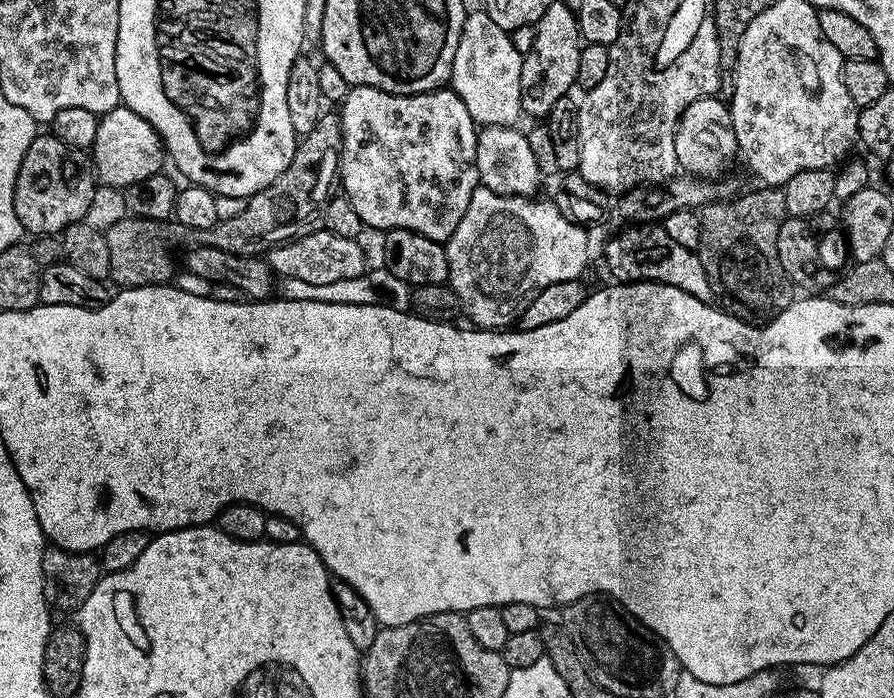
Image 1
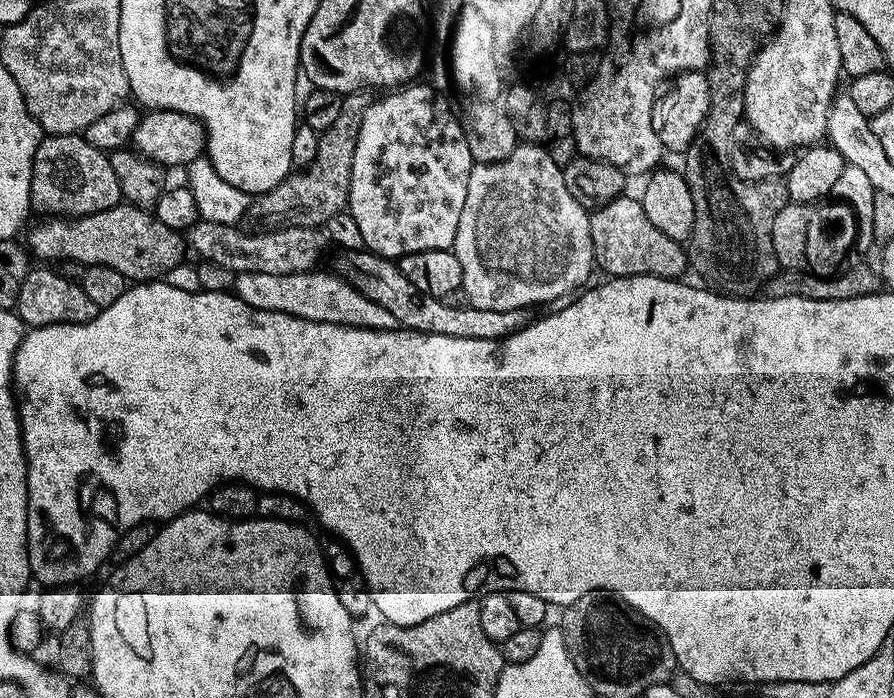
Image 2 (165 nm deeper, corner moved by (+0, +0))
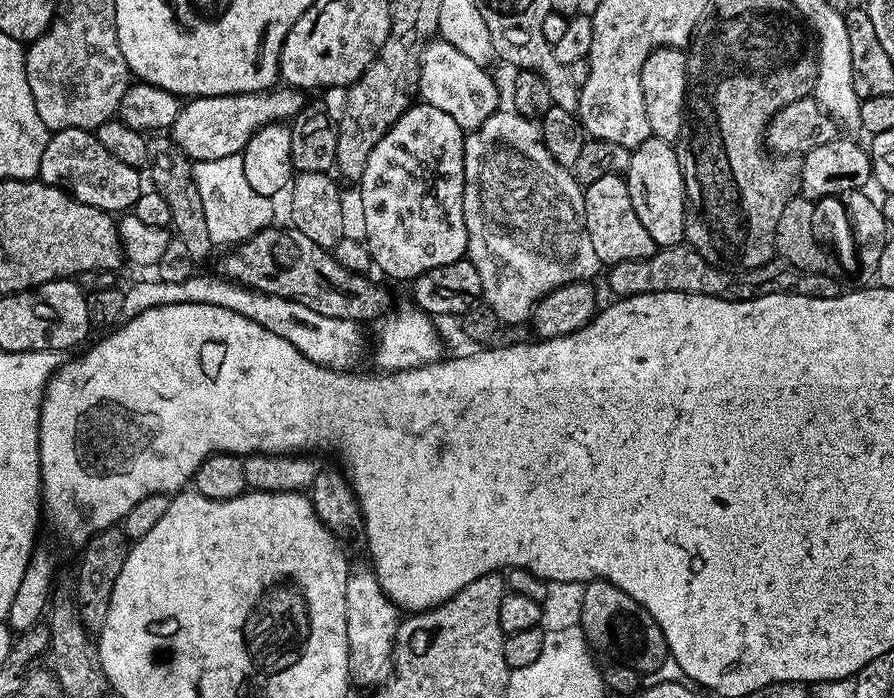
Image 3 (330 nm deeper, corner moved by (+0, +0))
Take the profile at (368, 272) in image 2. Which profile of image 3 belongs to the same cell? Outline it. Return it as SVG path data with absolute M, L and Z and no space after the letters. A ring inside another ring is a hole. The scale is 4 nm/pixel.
M271 226L254 234L248 240L242 240L235 245L220 260L219 275L225 280L235 280L237 284L245 284L266 294L274 294L282 298L290 298L294 302L302 302L302 306L310 306L310 310L318 310L318 314L330 314L330 318L346 318L357 322L372 320L388 304L388 292L380 284L368 280L367 275L346 270L339 264L329 249L318 246L311 238L306 238L297 228Z

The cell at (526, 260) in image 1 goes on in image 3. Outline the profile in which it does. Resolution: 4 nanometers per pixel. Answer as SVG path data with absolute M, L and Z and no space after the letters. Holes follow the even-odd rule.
M497 110L482 126L471 129L464 138L464 221L466 222L466 234L468 235L468 251L466 258L478 270L478 278L482 278L482 300L489 304L499 318L501 325L520 324L529 319L536 304L546 294L558 290L567 284L573 284L579 280L588 282L592 275L602 268L598 254L594 254L594 246L590 243L590 234L586 230L584 221L584 188L579 180L572 175L569 169L564 168L550 154L544 145L544 139L540 137L540 126L535 119L520 116L515 110Z

